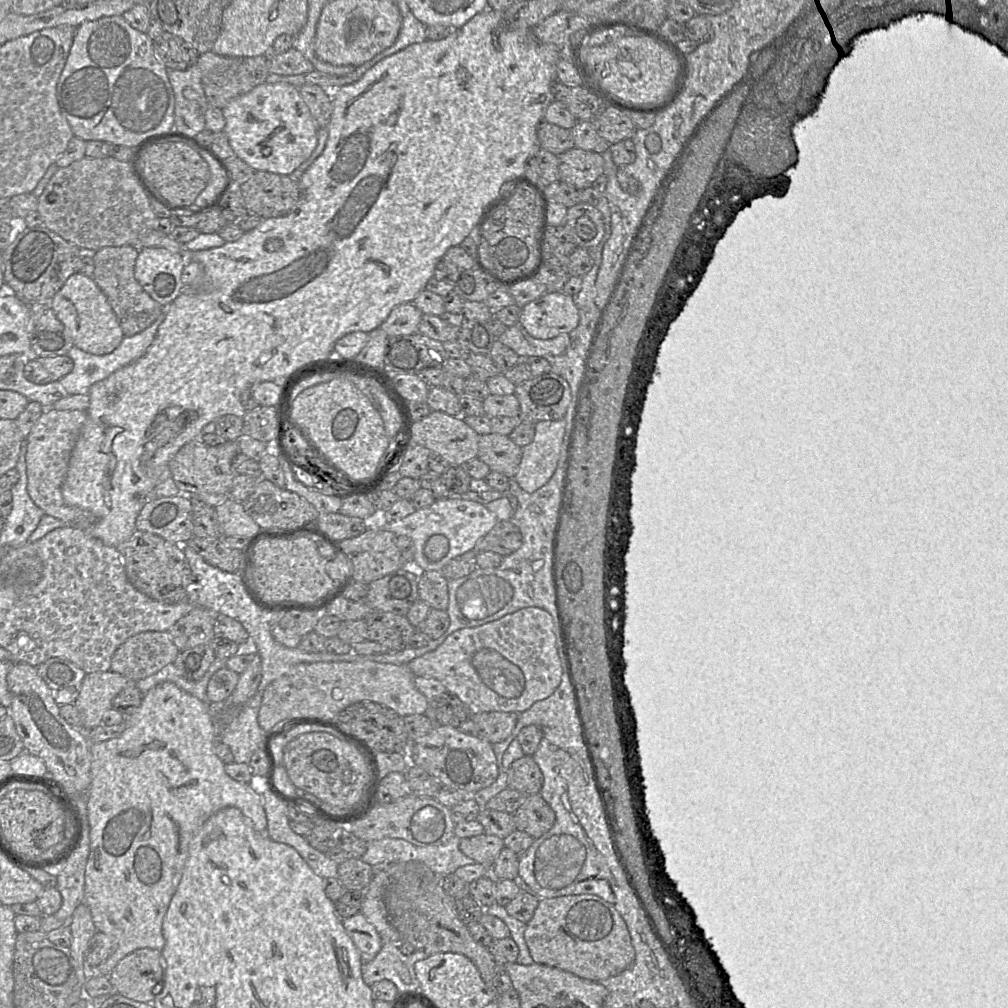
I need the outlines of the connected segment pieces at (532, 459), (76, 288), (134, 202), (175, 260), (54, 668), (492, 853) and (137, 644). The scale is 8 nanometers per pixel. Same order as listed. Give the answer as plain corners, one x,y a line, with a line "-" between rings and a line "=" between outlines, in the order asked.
565,420
534,424
533,440
522,447
522,459
514,480
527,493
542,487
556,470
565,438
=
81,272
68,278
49,305
67,329
74,346
84,352
94,355
109,354
121,344
125,337
106,296
92,278
=
85,156
67,167
59,168
39,197
37,211
47,229
80,249
95,251
110,246
137,247
141,238
156,228
158,220
149,197
135,180
128,162
119,161
113,156
106,158
=
162,247
139,250
135,279
163,307
172,303
184,290
181,281
186,258
=
60,657
50,658
36,668
58,705
74,705
86,674
81,668
=
481,834
478,836
460,838
459,848
464,855
474,860
474,864
482,864
488,868
492,865
504,848
504,841
496,835
=
145,631
129,637
116,649
110,670
137,681
173,663
178,653
168,632

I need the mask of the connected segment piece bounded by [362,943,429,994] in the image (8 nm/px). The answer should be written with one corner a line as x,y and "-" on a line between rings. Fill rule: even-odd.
384,943
373,960
362,964
362,978
369,986
381,980
392,981
403,994
421,991
415,963
428,956
420,950
404,955
398,946

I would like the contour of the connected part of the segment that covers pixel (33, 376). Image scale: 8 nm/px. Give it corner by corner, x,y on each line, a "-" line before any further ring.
68,355
36,357
25,365
24,375
30,382
44,385
59,381
73,367
73,360

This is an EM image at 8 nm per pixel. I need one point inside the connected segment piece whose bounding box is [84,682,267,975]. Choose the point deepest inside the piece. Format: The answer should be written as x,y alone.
152,788

